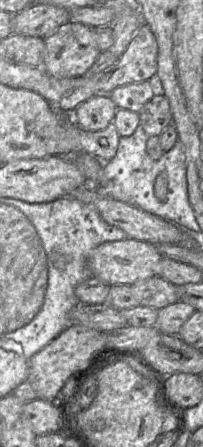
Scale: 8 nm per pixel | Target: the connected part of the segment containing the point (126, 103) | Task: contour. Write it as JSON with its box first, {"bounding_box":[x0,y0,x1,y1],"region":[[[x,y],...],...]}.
{"bounding_box":[109,81,157,112],"region":[[[142,81],[117,87],[109,96],[118,109],[139,112],[157,91],[155,81]]]}

